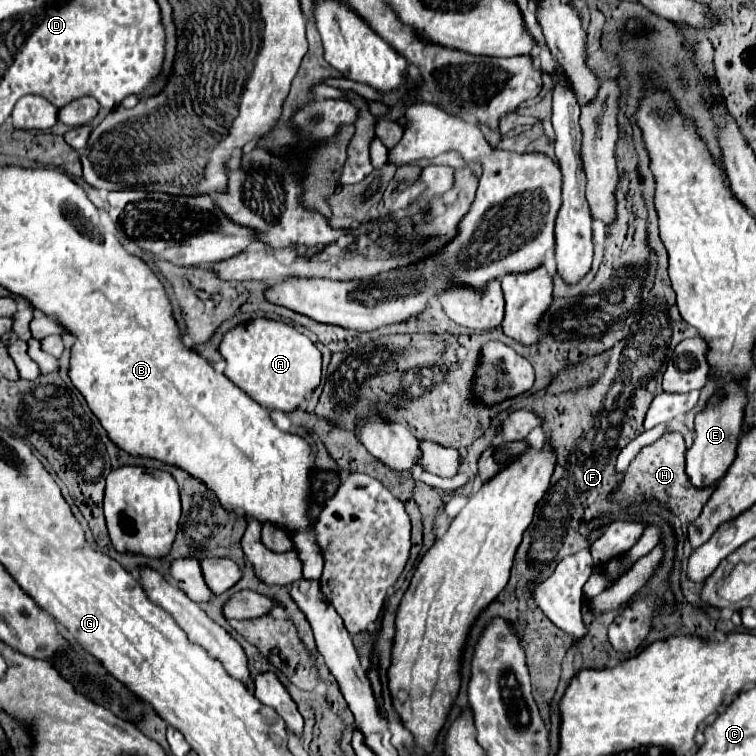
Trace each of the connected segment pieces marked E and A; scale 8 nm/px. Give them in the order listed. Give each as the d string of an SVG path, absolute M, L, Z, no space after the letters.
M727 383L725 391L727 391L727 397L723 401L719 401L719 397L715 393L713 407L705 407L705 411L695 417L695 441L693 441L693 447L687 451L685 473L691 481L691 485L695 485L697 489L719 483L735 459L737 435L741 431L743 407L747 403L747 385Z
M255 319L245 327L237 325L223 337L219 351L227 361L225 375L267 409L291 413L321 383L319 349L305 335L281 321Z

